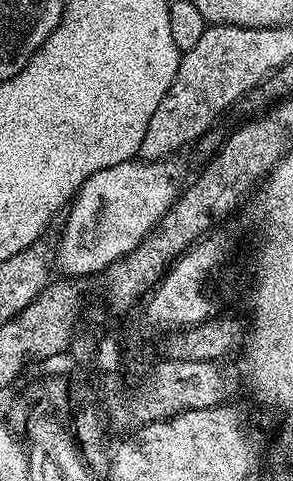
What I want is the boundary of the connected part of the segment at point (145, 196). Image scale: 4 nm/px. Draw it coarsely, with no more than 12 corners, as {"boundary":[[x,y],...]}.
{"boundary":[[136,158],[88,176],[57,236],[67,278],[151,235],[183,168]]}

